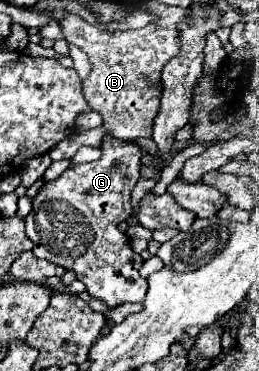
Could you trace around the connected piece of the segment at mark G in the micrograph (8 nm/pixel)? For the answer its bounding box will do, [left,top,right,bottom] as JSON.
[26,136,148,308]

